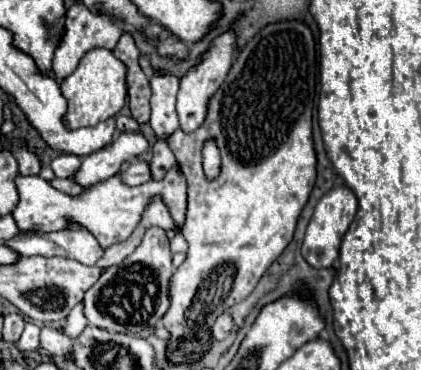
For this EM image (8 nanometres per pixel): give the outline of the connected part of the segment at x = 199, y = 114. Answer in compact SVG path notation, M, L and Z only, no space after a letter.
M225 32L225 34L217 36L213 40L211 48L203 54L203 62L199 66L191 68L187 72L187 76L181 80L181 88L177 94L177 114L179 114L183 132L195 132L197 128L203 126L205 116L207 116L207 104L209 104L211 96L223 84L223 80L231 68L231 62L233 62L233 52L235 52L235 32Z

